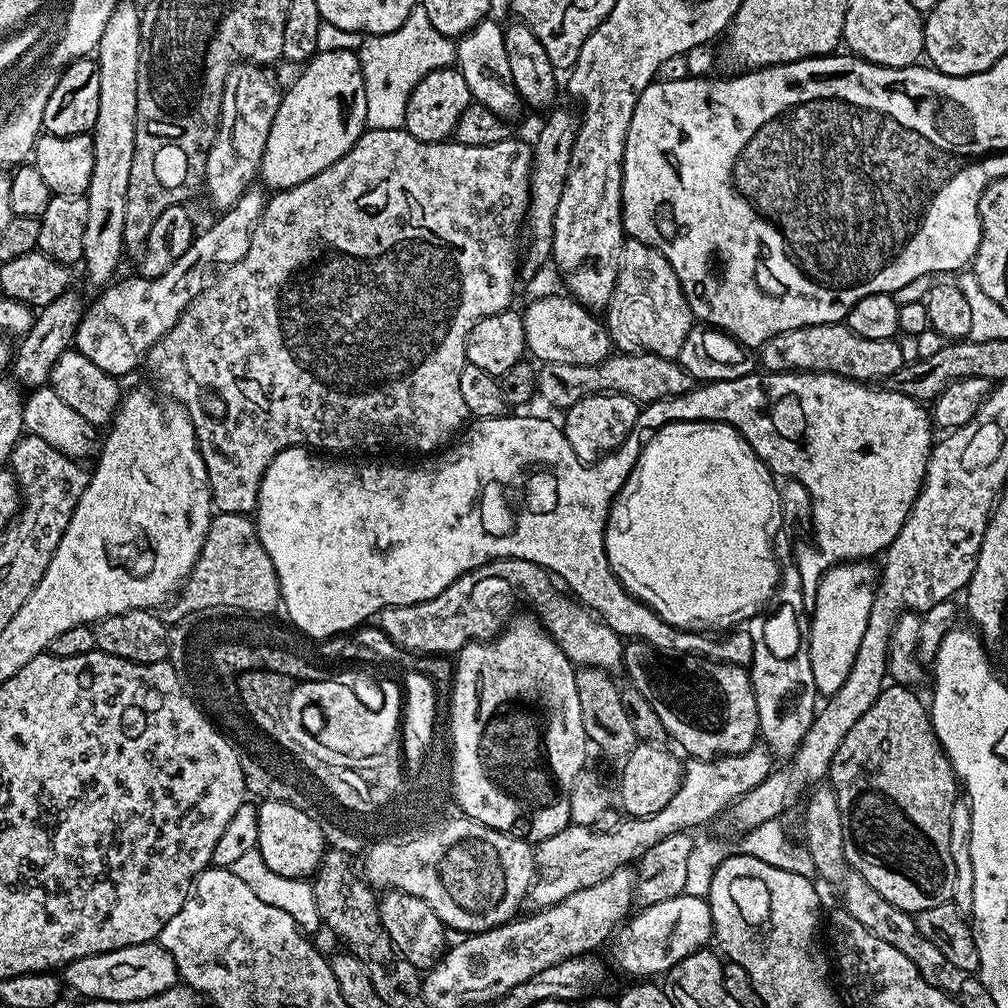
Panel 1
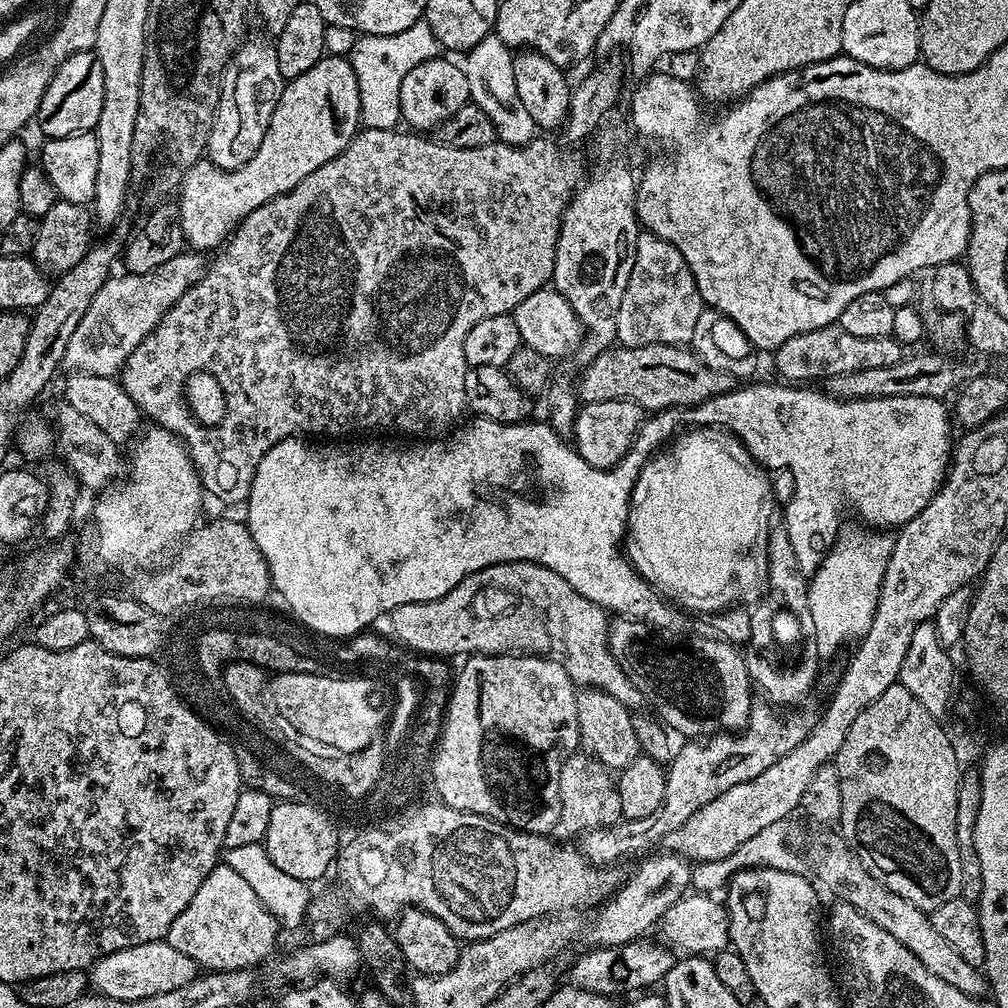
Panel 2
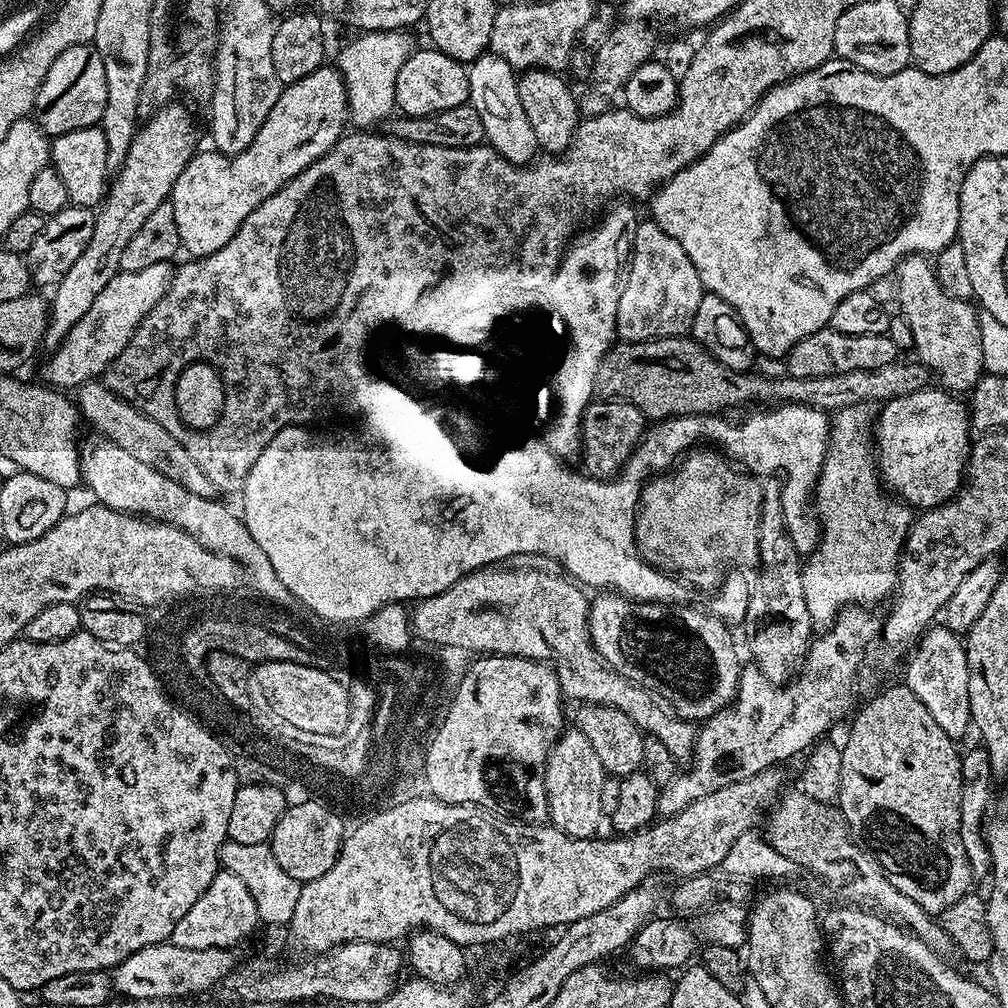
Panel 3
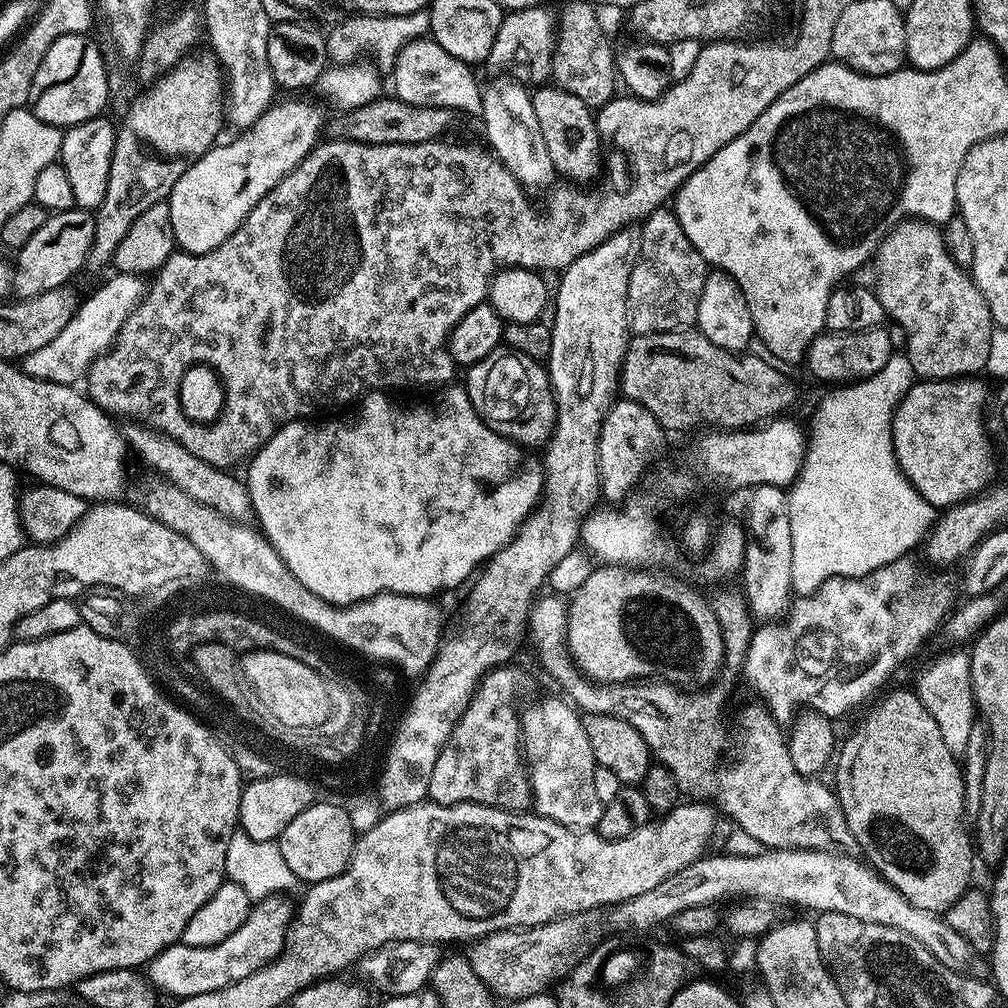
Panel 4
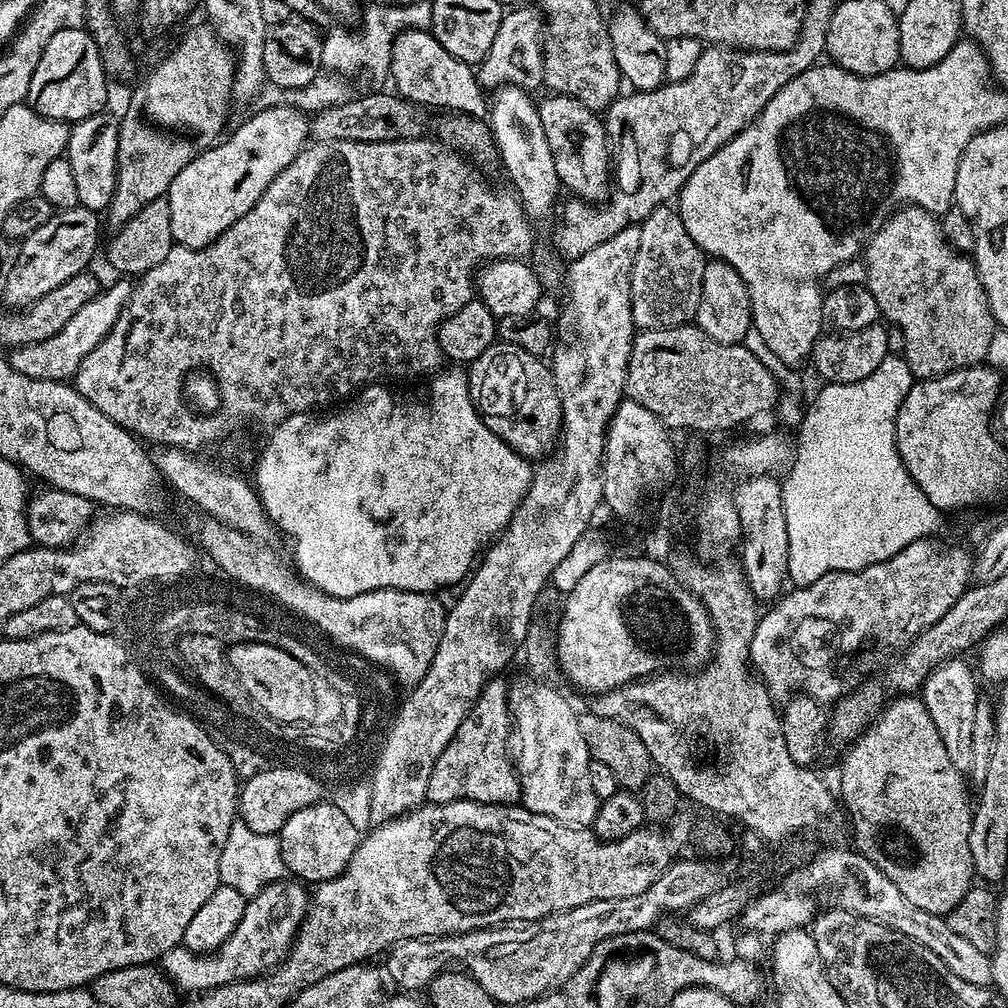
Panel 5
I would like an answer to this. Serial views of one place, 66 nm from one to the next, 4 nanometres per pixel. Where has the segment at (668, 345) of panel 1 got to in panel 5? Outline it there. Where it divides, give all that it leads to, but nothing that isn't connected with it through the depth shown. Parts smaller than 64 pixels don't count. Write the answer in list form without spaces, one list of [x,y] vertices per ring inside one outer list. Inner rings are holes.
[[[675,207],[655,208],[638,227],[638,254],[634,254],[630,274],[633,325],[640,330],[666,330],[693,323],[702,298],[706,254],[690,238]]]

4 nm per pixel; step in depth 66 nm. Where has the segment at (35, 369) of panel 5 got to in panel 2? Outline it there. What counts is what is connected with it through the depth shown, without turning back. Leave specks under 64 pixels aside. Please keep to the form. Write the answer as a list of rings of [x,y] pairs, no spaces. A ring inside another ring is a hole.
[[[192,250],[179,252],[170,262],[162,262],[158,270],[150,274],[113,275],[94,294],[90,310],[78,322],[78,330],[70,337],[70,346],[66,346],[63,367],[72,372],[89,372],[99,376],[115,377],[123,368],[126,358],[134,354],[134,346],[158,326],[158,322],[186,294],[191,284],[196,284],[206,271],[206,260],[203,255]]]

